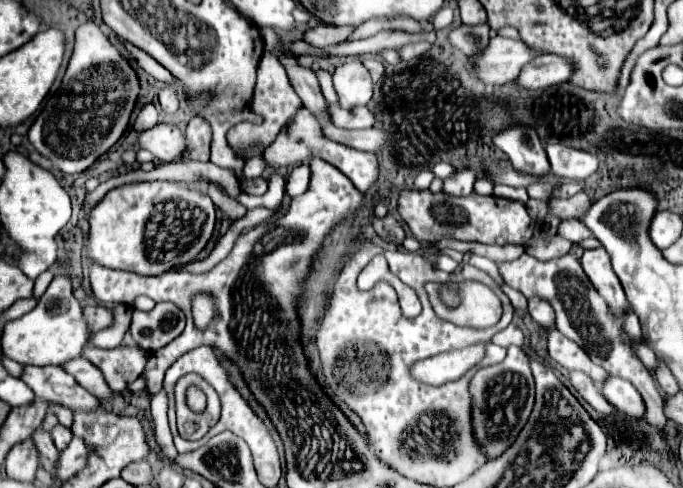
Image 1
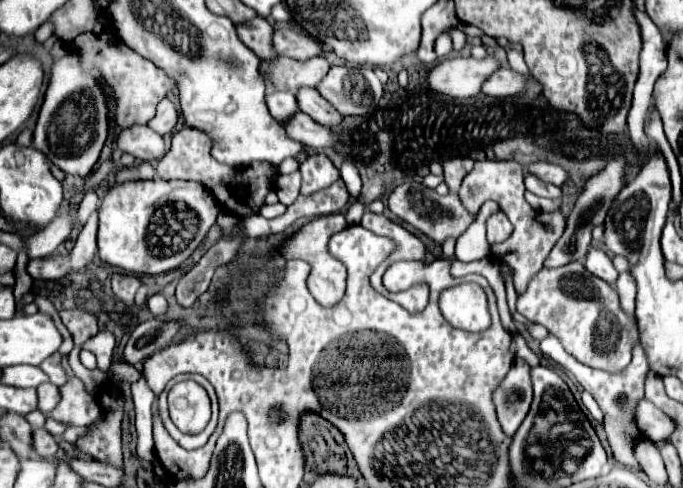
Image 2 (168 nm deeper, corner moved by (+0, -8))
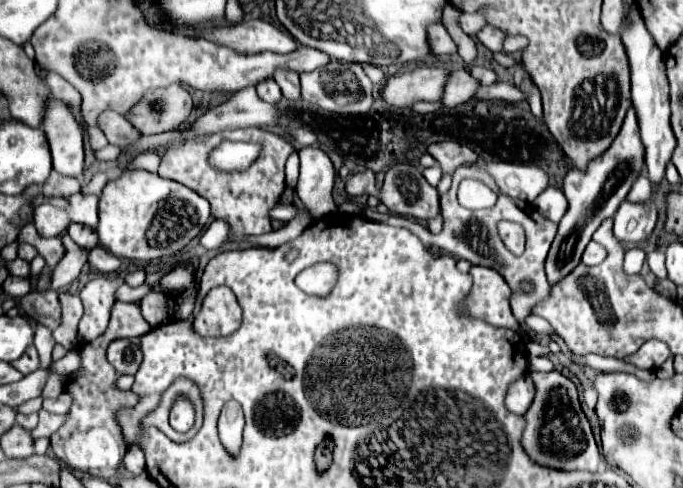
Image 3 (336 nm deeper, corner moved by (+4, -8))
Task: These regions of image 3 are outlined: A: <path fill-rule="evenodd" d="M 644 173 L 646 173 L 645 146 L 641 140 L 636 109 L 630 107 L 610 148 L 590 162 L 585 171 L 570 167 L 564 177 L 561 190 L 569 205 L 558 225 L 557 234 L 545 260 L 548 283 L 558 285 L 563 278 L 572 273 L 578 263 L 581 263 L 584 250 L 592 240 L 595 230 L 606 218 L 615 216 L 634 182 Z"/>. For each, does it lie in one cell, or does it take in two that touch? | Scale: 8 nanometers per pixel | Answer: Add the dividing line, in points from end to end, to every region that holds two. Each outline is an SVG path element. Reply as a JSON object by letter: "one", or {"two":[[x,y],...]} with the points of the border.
{"A":"one"}

